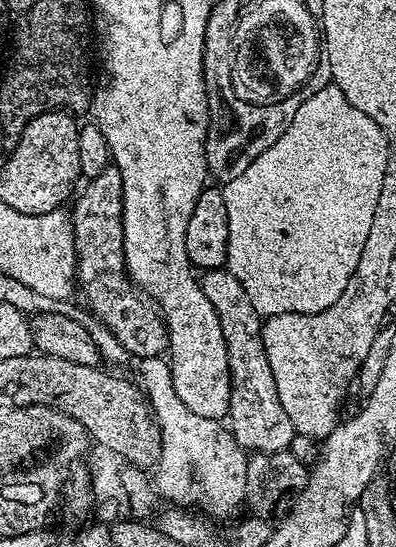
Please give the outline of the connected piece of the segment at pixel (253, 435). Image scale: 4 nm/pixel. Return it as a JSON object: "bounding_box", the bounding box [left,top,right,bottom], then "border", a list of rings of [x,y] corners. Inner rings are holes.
{"bounding_box":[200,270,295,453],"border":[[[206,270],[200,280],[203,293],[207,293],[207,301],[211,301],[215,313],[219,313],[219,326],[223,329],[223,341],[227,345],[227,365],[231,377],[231,401],[227,419],[235,441],[249,453],[286,450],[295,432],[291,417],[287,417],[279,401],[279,389],[275,389],[271,361],[267,361],[267,353],[263,349],[262,316],[251,305],[247,289],[239,285],[229,270]]]}

